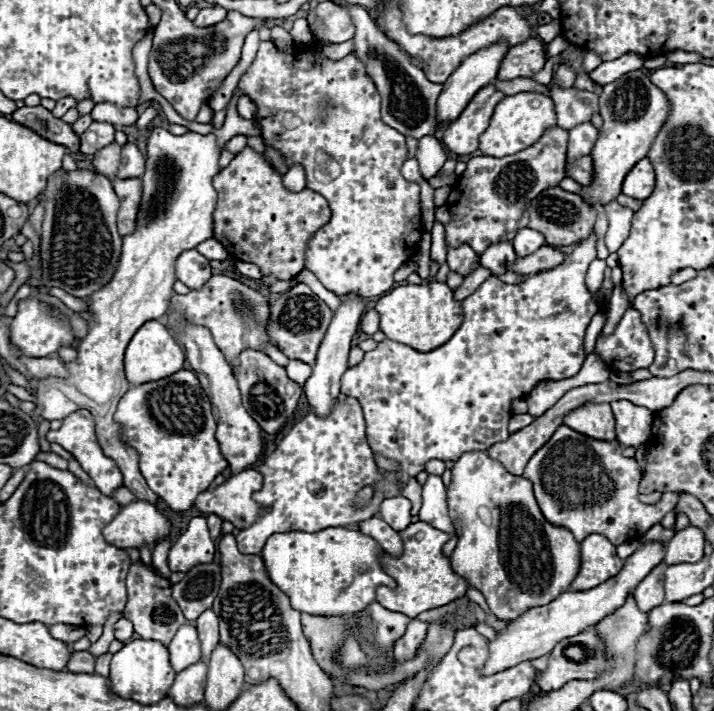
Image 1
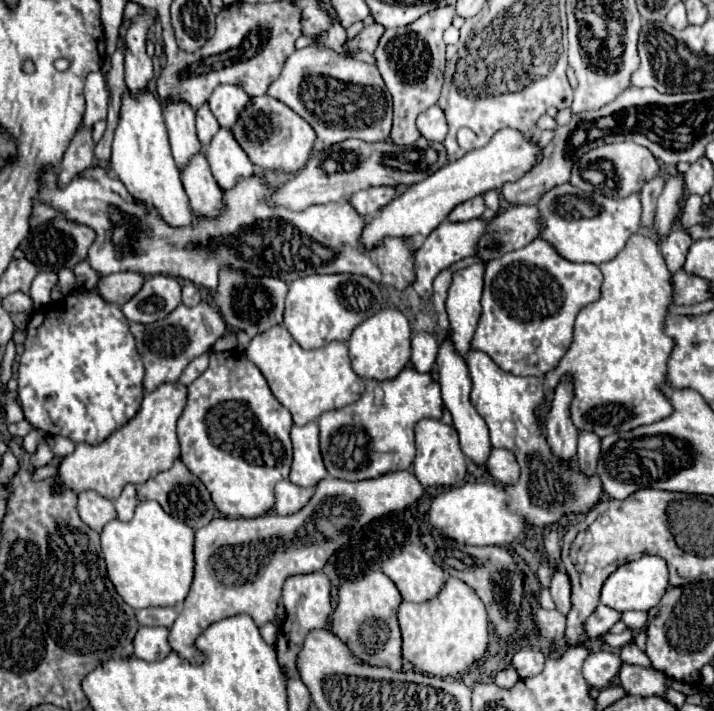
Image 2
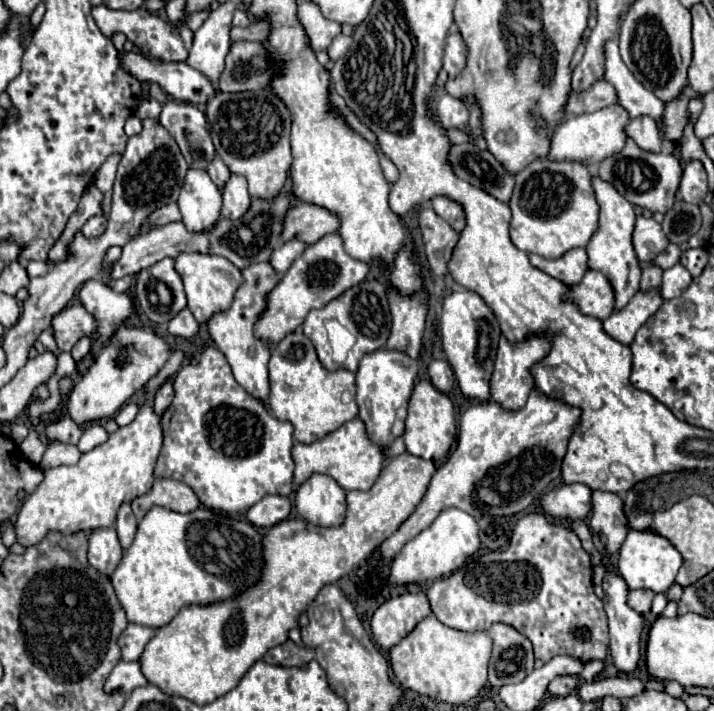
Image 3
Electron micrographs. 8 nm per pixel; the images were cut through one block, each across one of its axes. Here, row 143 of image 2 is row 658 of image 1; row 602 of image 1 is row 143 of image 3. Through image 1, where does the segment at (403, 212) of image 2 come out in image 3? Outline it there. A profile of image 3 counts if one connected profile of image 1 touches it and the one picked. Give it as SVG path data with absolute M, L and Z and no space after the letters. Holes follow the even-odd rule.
M618 104L590 112L590 114L580 114L580 116L572 116L572 118L568 116L552 132L550 150L548 150L546 158L552 162L574 160L574 162L580 162L580 164L592 168L600 160L604 160L604 156L610 156L612 152L620 152L620 148L624 146L624 140L626 140L624 124L628 124L628 120L630 120L628 112L624 112L624 108L620 108Z

